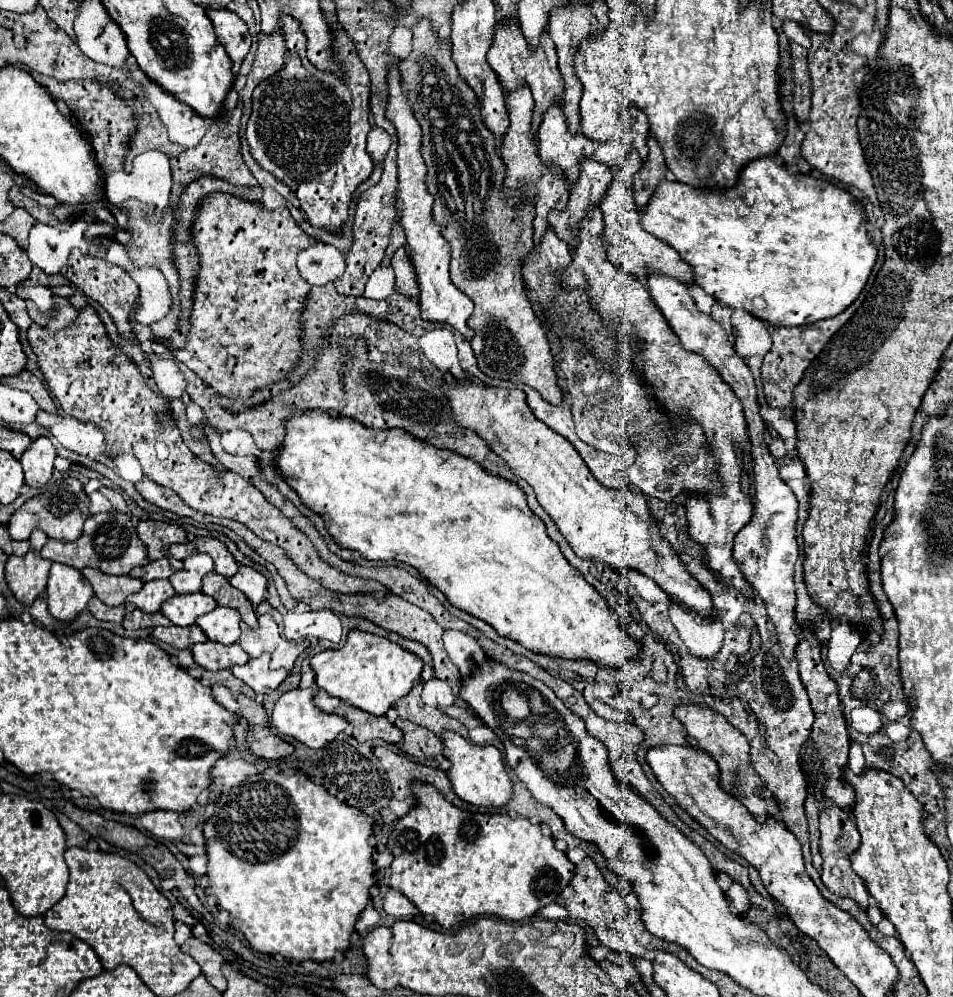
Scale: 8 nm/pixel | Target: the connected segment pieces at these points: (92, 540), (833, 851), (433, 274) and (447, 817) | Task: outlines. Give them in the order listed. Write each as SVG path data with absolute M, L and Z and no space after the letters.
M101 512L93 514L85 520L83 534L75 542L57 542L57 540L47 540L47 544L41 550L41 556L51 560L51 562L61 562L67 566L73 566L77 570L83 568L95 568L111 576L125 576L131 572L135 566L145 566L149 562L147 558L147 548L139 540L135 524L131 516L121 514L121 512Z
M833 806L833 808L829 808L829 810L825 810L821 814L821 818L819 818L819 832L821 832L819 850L821 850L821 856L823 856L823 872L821 872L823 884L835 896L857 900L857 904L861 904L861 908L867 910L867 906L869 906L869 894L867 894L865 886L861 886L861 880L853 872L851 860L849 860L849 854L853 854L859 848L859 836L857 836L855 824L851 822L851 816L845 810Z
M393 66L389 70L389 120L393 120L399 136L399 148L397 148L397 164L399 164L399 190L397 190L397 210L401 212L401 226L405 228L409 254L417 272L417 284L421 290L419 308L421 318L427 322L441 322L453 326L457 332L465 336L465 340L473 338L473 330L467 326L467 318L473 312L473 302L459 292L451 278L449 278L449 262L451 262L451 248L449 242L441 234L441 226L433 222L433 196L427 192L425 184L425 162L421 158L421 126L413 116L413 110L407 104L407 98L401 90L399 72Z
M413 784L413 792L417 796L417 804L415 808L403 816L399 820L399 824L393 828L391 836L389 836L389 846L393 848L393 862L391 862L391 878L389 878L389 886L403 892L423 914L431 914L435 916L435 920L443 926L443 928L457 928L461 924L465 924L467 920L475 918L475 916L497 916L497 918L503 918L503 920L513 920L513 922L521 922L525 918L531 918L535 916L543 906L555 902L559 898L559 894L563 892L565 886L569 886L571 878L573 878L573 872L575 872L575 866L569 862L569 858L565 856L565 852L559 852L553 844L553 838L551 836L543 836L541 834L541 826L539 824L531 824L527 818L523 816L517 816L517 818L511 818L507 814L471 814L471 812L465 812L457 806L453 806L451 802L447 802L435 788L429 788L429 784Z

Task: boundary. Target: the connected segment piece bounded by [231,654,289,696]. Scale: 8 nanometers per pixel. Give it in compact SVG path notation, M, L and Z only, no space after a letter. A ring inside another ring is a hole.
M263 654L259 658L251 658L245 666L233 666L231 672L235 678L243 680L245 684L249 684L255 694L271 694L289 674L289 670L279 668L279 670L271 670L269 668L269 654Z

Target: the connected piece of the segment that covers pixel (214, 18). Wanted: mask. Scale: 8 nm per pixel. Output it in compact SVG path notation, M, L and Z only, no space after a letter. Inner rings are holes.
M225 8L207 10L207 16L213 22L217 38L223 42L229 58L233 62L243 60L251 48L251 36L249 36L247 24L235 12L225 10Z

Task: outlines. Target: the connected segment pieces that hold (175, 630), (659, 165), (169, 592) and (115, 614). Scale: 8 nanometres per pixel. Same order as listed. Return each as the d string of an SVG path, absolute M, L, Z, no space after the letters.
M157 626L153 630L153 636L161 642L167 642L171 644L173 648L191 648L193 644L197 642L207 642L207 636L205 632L199 628L199 626L185 626L185 628L179 628L179 626Z
M651 136L647 138L647 146L649 146L649 158L635 174L635 202L639 210L645 210L655 188L659 186L659 182L665 178L665 172L667 172L663 152Z
M151 580L149 584L143 584L141 592L131 594L127 600L143 612L157 612L159 606L171 596L175 596L175 590L169 580Z
M91 598L87 604L87 610L97 618L97 620L107 620L107 622L123 622L125 616L125 606L107 606L99 598Z

